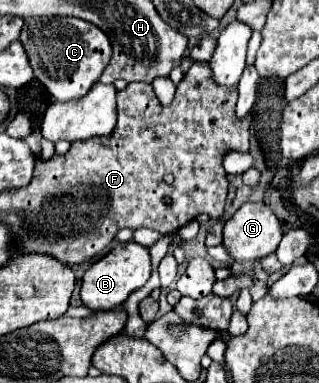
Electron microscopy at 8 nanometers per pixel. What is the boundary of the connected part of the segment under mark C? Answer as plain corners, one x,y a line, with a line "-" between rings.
32,17
24,21
20,41
26,49
34,77
48,89
54,101
76,101
100,79
110,61
112,45
104,31
76,17

